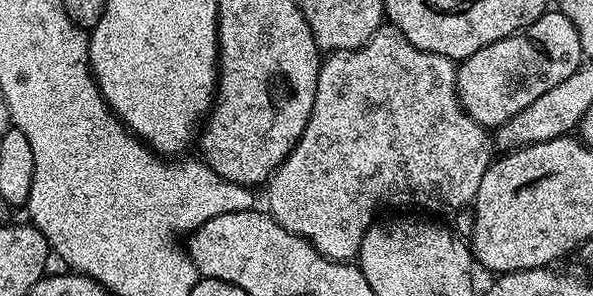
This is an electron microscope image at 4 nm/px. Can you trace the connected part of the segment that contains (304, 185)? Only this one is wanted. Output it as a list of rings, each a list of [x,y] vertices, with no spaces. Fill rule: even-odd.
[[[392,25],[382,26],[381,30],[376,31],[363,46],[357,47],[354,51],[332,52],[321,64],[319,81],[315,89],[315,105],[311,109],[307,129],[303,129],[291,153],[278,165],[277,172],[269,178],[267,184],[269,192],[265,195],[266,201],[269,202],[268,214],[272,215],[273,220],[279,225],[283,225],[283,229],[303,237],[327,258],[353,261],[358,258],[360,243],[369,227],[378,218],[377,210],[380,207],[422,207],[425,211],[456,213],[470,206],[477,198],[483,173],[487,173],[495,151],[491,146],[490,132],[478,125],[457,99],[457,68],[458,64],[454,60],[439,53],[427,53],[423,49],[415,49],[415,45],[411,45],[411,41],[407,41],[407,37],[403,37],[403,33],[399,33]]]

